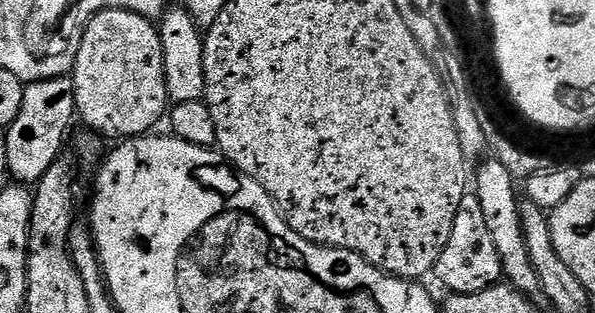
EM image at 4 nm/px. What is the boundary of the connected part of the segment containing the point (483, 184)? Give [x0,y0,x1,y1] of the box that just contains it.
[473,156,540,296]

